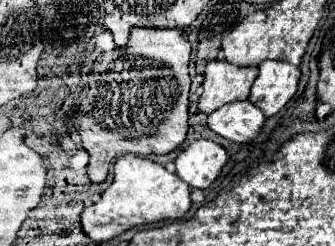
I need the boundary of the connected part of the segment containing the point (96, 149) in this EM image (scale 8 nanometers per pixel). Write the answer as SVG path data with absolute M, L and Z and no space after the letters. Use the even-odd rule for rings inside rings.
M133 27L131 39L127 47L113 49L103 53L89 73L89 87L85 91L85 99L77 111L77 129L83 141L85 151L91 155L89 161L89 179L91 183L103 183L107 179L111 163L125 153L135 155L159 155L171 153L177 149L187 137L187 107L189 107L189 55L191 45L177 29L147 29L147 27Z

